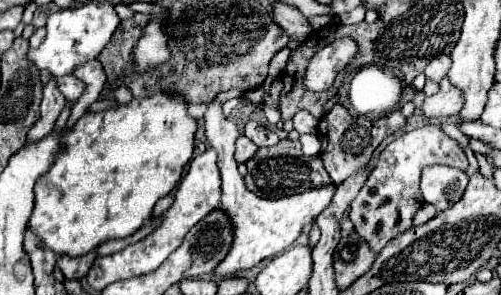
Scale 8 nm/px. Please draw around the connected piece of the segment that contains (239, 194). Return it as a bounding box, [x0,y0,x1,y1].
[204,98,336,278]

